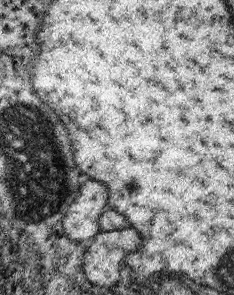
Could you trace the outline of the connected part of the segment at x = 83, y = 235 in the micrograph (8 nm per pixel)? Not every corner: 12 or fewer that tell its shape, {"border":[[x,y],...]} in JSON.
{"border":[[85,182],[62,218],[67,237],[90,242],[101,231],[99,216],[110,208],[108,188]]}

